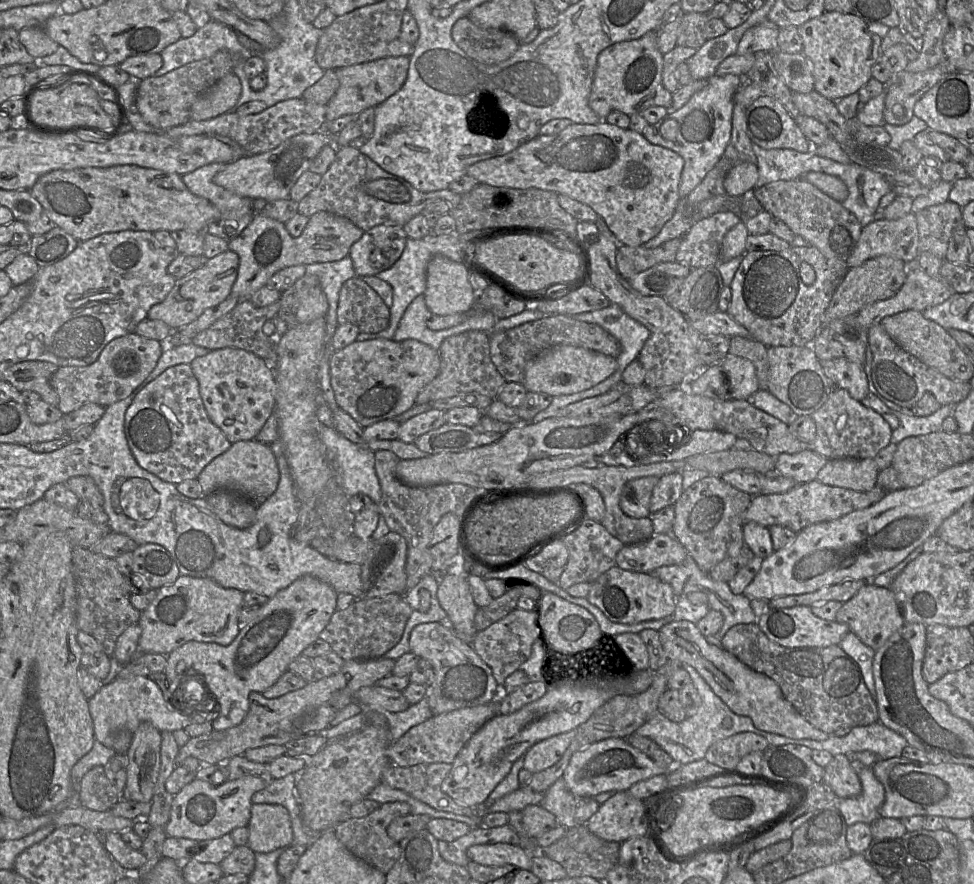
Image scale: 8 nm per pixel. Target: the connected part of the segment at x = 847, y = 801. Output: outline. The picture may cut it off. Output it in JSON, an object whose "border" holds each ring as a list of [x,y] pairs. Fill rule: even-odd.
{"border":[[[864,767],[858,775],[862,792],[852,798],[836,797],[835,806],[842,813],[848,826],[858,822],[871,824],[881,817],[880,809],[885,801],[885,788],[876,778],[872,767]]]}

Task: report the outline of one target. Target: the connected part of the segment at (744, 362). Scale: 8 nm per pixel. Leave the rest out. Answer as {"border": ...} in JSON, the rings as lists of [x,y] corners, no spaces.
{"border":[[[727,354],[720,365],[728,376],[732,399],[748,400],[760,389],[755,367],[750,360]]]}

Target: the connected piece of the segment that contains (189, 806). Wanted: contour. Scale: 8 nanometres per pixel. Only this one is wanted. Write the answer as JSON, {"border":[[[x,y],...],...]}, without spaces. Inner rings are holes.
{"border":[[[251,776],[237,780],[227,780],[221,785],[214,786],[211,783],[195,778],[174,796],[169,822],[165,826],[167,837],[187,838],[198,841],[207,841],[230,834],[234,829],[246,827],[251,818],[252,796],[267,787],[270,781],[268,777]]]}

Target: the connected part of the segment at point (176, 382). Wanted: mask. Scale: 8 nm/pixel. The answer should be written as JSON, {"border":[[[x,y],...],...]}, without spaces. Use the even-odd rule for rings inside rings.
{"border":[[[189,364],[167,368],[136,395],[125,413],[124,433],[138,465],[175,485],[185,480],[197,480],[201,471],[231,446],[223,432],[210,421],[199,393],[199,383]]]}

